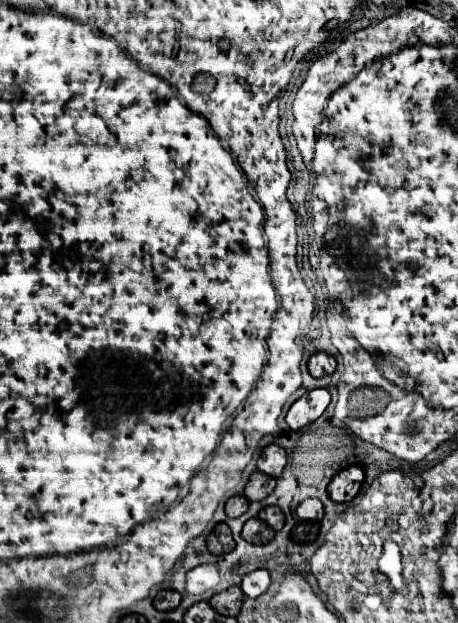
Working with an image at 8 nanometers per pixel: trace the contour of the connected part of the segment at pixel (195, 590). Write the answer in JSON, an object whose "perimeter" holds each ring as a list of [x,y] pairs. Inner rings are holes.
{"perimeter":[[[199,564],[197,568],[187,572],[185,590],[187,590],[187,594],[203,594],[217,584],[219,584],[217,566],[215,564]]]}

